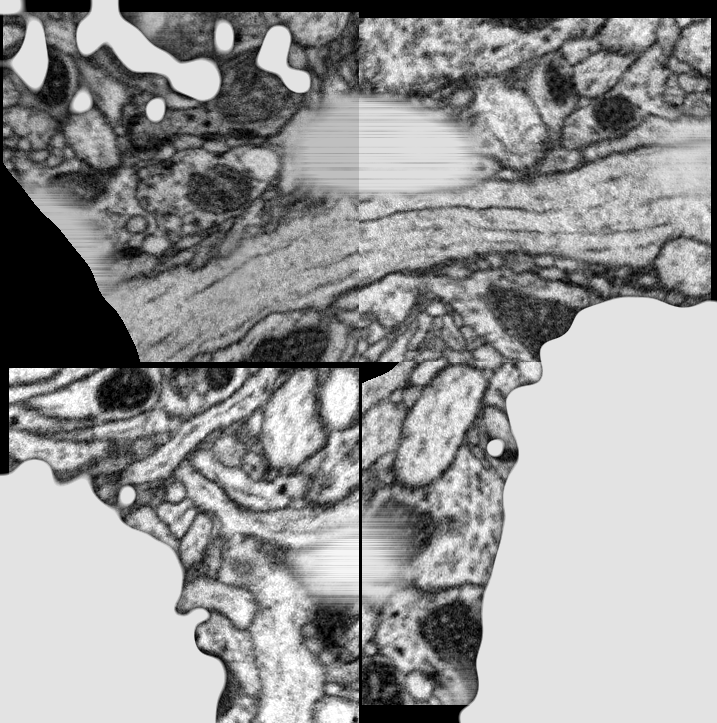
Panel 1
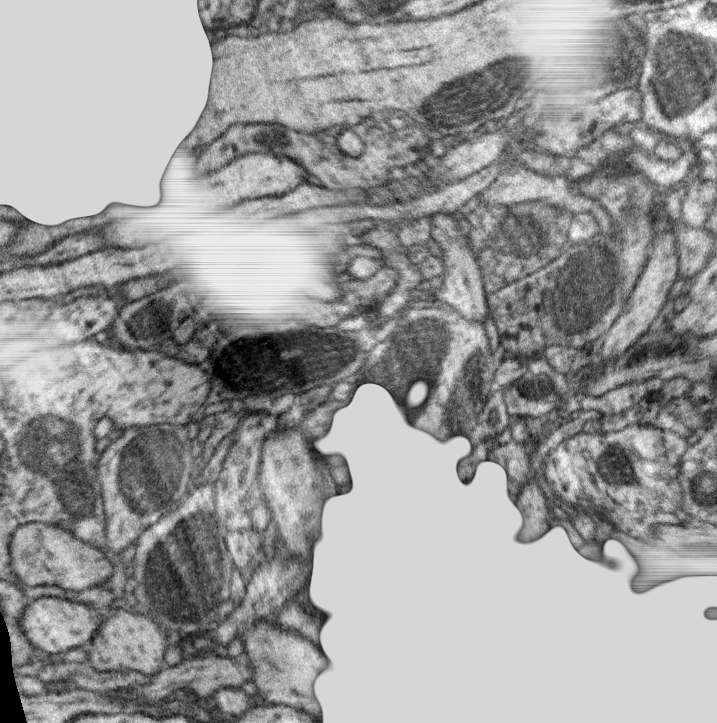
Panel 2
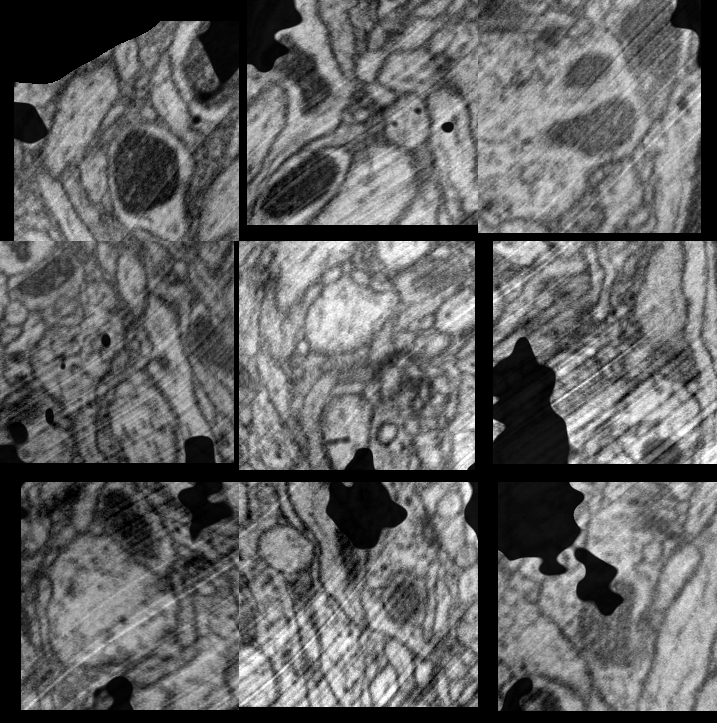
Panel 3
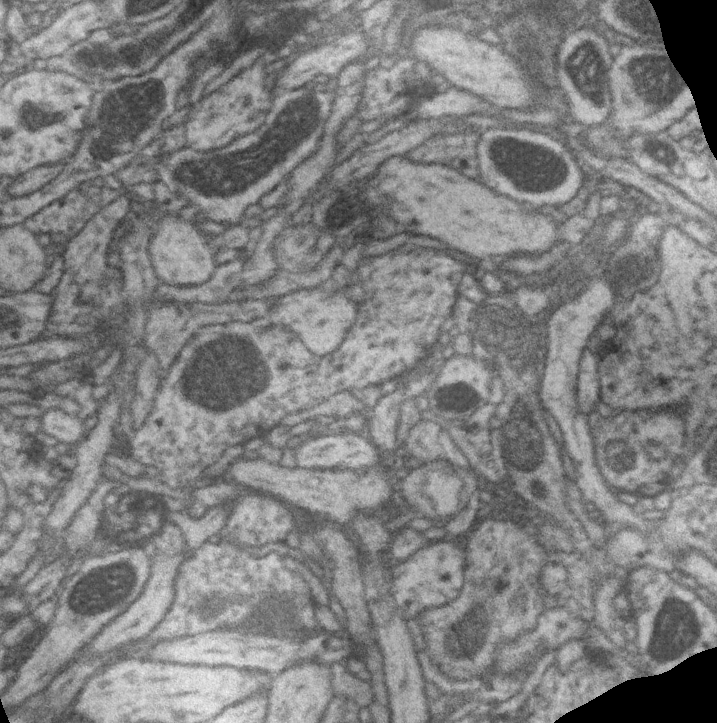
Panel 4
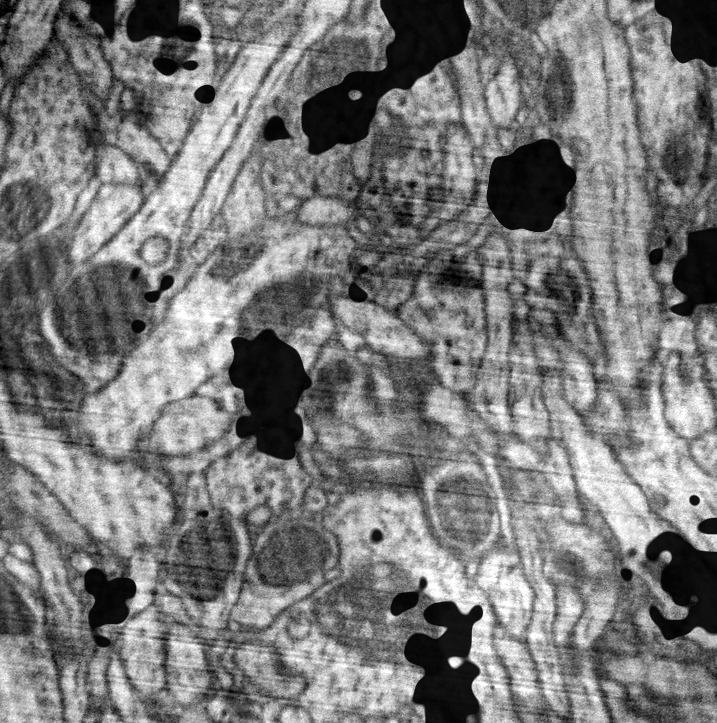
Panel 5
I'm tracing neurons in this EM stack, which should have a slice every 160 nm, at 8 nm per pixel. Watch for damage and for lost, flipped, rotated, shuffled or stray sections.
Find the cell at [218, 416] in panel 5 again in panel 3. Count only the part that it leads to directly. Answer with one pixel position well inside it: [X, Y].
[288, 549]

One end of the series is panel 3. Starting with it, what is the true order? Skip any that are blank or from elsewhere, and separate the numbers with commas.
3, 4, 1, 2, 5

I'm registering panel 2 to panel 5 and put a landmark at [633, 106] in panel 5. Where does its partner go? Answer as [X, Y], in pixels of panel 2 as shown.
[419, 33]

